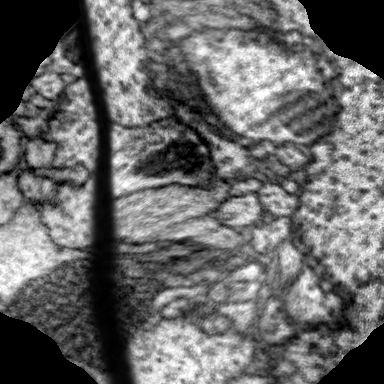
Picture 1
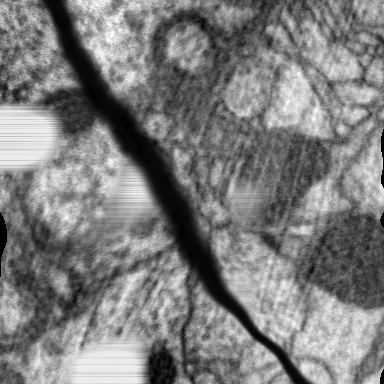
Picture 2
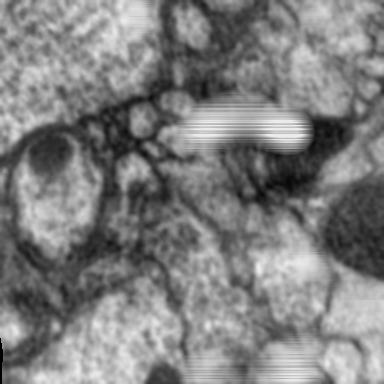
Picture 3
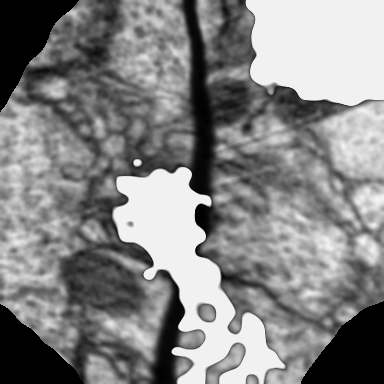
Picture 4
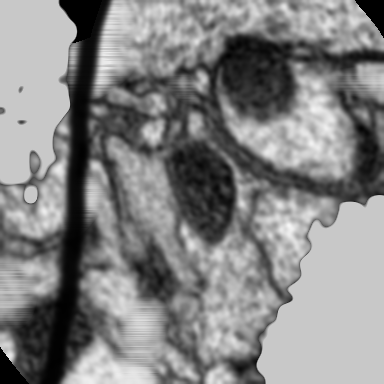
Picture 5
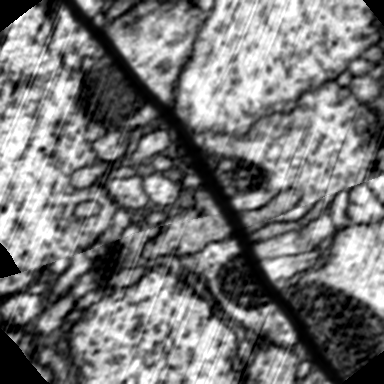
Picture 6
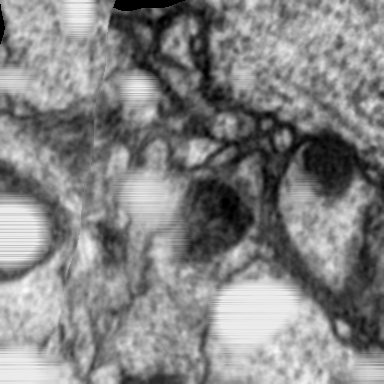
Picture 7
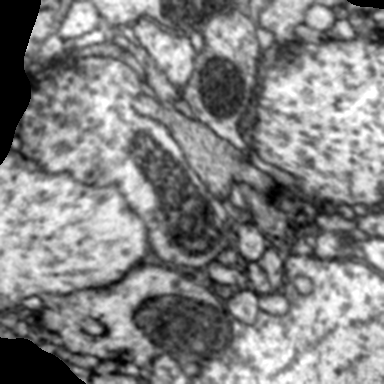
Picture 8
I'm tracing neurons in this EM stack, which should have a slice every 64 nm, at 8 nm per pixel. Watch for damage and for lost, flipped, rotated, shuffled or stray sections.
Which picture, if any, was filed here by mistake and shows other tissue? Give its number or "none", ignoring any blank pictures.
none

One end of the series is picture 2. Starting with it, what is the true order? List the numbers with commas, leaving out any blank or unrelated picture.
2, 3, 1, 7, 5, 4, 6, 8

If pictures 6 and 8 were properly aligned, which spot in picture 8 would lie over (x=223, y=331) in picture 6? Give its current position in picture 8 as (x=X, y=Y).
(x=271, y=81)

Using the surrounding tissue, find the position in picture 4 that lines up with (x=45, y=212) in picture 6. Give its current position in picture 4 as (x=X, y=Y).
(x=32, y=170)

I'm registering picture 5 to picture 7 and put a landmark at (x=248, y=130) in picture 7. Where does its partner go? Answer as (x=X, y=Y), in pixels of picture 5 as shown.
(x=174, y=98)

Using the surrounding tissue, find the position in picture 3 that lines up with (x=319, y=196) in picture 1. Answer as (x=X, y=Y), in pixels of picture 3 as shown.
(x=110, y=87)

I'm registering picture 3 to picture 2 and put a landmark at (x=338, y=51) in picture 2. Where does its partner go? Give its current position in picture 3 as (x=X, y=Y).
(x=345, y=21)

